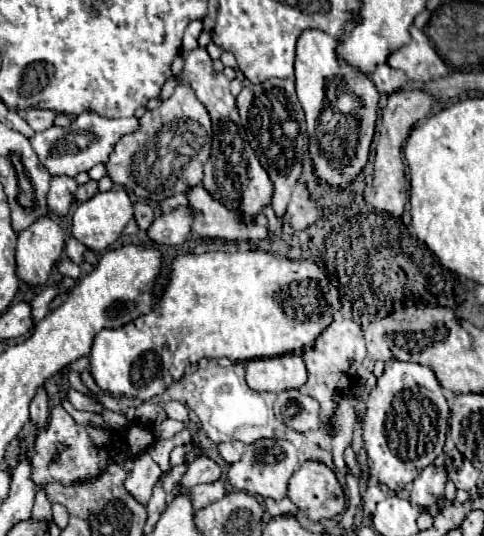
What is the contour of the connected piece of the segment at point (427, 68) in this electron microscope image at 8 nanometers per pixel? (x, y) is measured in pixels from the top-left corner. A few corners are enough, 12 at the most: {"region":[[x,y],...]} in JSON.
{"region":[[415,27],[411,43],[387,65],[415,83],[447,77],[451,69]]}

